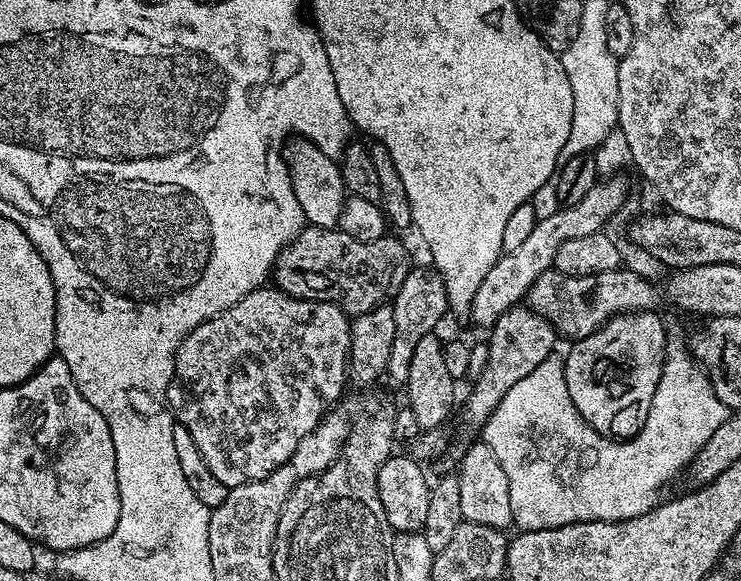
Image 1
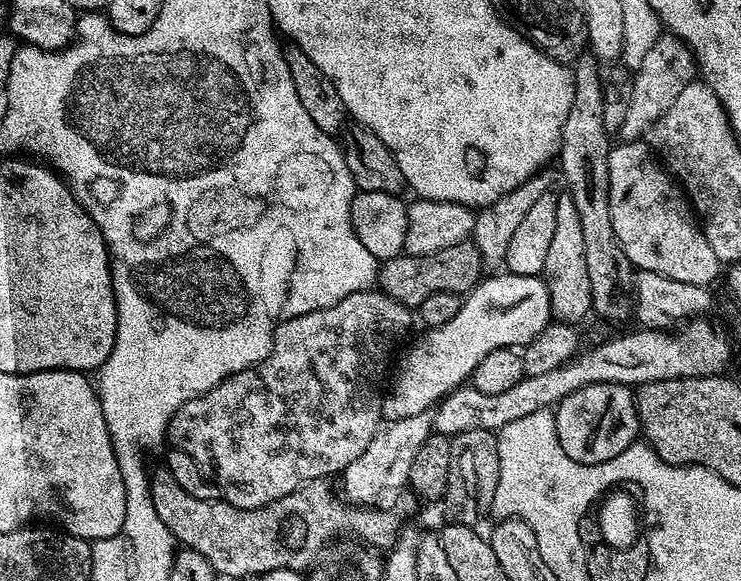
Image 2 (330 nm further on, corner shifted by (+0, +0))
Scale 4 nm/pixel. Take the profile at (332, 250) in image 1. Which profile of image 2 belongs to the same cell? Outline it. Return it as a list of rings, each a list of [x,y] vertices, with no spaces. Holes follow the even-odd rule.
[[[467,239],[454,246],[446,246],[446,250],[438,250],[438,254],[425,256],[401,254],[383,261],[378,268],[378,284],[387,296],[402,302],[407,308],[416,310],[422,302],[426,302],[426,298],[430,298],[430,294],[471,292],[480,283],[484,271],[478,246],[473,244],[471,239]]]

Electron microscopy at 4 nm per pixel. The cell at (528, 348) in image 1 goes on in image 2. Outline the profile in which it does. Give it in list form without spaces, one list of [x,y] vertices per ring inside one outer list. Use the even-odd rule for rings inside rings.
[[[569,194],[557,195],[558,210],[554,235],[550,241],[550,250],[546,253],[546,266],[542,273],[548,282],[548,293],[552,303],[552,315],[565,324],[579,325],[580,320],[592,312],[592,295],[590,294],[590,277],[586,271],[586,253],[582,238],[582,222],[574,206],[574,198]]]

